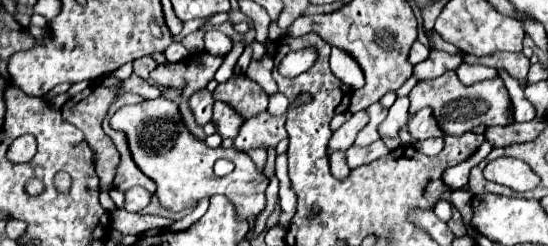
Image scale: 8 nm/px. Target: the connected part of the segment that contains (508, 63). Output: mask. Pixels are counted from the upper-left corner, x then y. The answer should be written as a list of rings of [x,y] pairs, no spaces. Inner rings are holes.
[[[461,54],[463,60],[467,64],[483,64],[483,66],[491,66],[497,70],[507,70],[513,78],[517,78],[521,84],[525,84],[527,80],[527,72],[529,72],[529,58],[525,58],[523,54],[493,54],[493,56],[469,56],[469,54]]]

